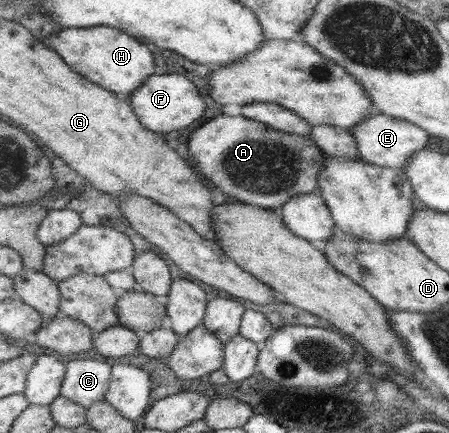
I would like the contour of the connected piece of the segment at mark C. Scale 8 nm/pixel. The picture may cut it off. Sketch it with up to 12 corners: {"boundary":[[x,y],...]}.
{"boundary":[[79,357],[61,396],[87,409],[106,400],[111,365]]}

